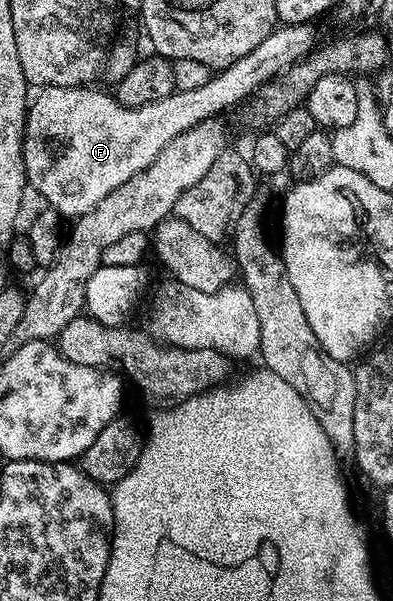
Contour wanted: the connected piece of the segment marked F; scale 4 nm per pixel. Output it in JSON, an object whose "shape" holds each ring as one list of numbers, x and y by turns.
{"shape":[[311,23,307,24,285,24,273,28,270,34,266,34,266,38,262,38,262,42,258,42,258,46,254,46,254,50,250,50,250,54,246,54,242,58,238,58,230,66,219,69,210,78,210,82,205,82,203,86,197,86,195,90,182,90,181,92,171,92,166,98,158,98,158,102,146,102,146,106,122,106,117,102,115,95,99,92,96,86,81,86,79,88,67,88,66,86,44,86,39,89,40,92,31,97,28,112,24,115,24,174,29,185,36,187,36,192,45,200,47,207,51,211,59,214,61,217,79,218,85,216,94,206,98,206,98,202,102,202,102,198,106,198,106,194,110,194,110,190,114,190,118,186,122,186,122,182,126,182,130,178,134,178,134,174,138,174,142,170,146,170,146,166,150,166,150,162,154,162,154,158,158,158,158,154,170,142,174,142,174,138,178,138,178,134,182,134,186,130,190,130,194,126,198,126,198,122,210,120,219,117,220,112,224,112,227,108,232,107,243,96,251,94,255,88,260,89,267,85,268,81,279,77,293,62,301,59,313,47,312,39,315,38,316,32,312,29]]}

